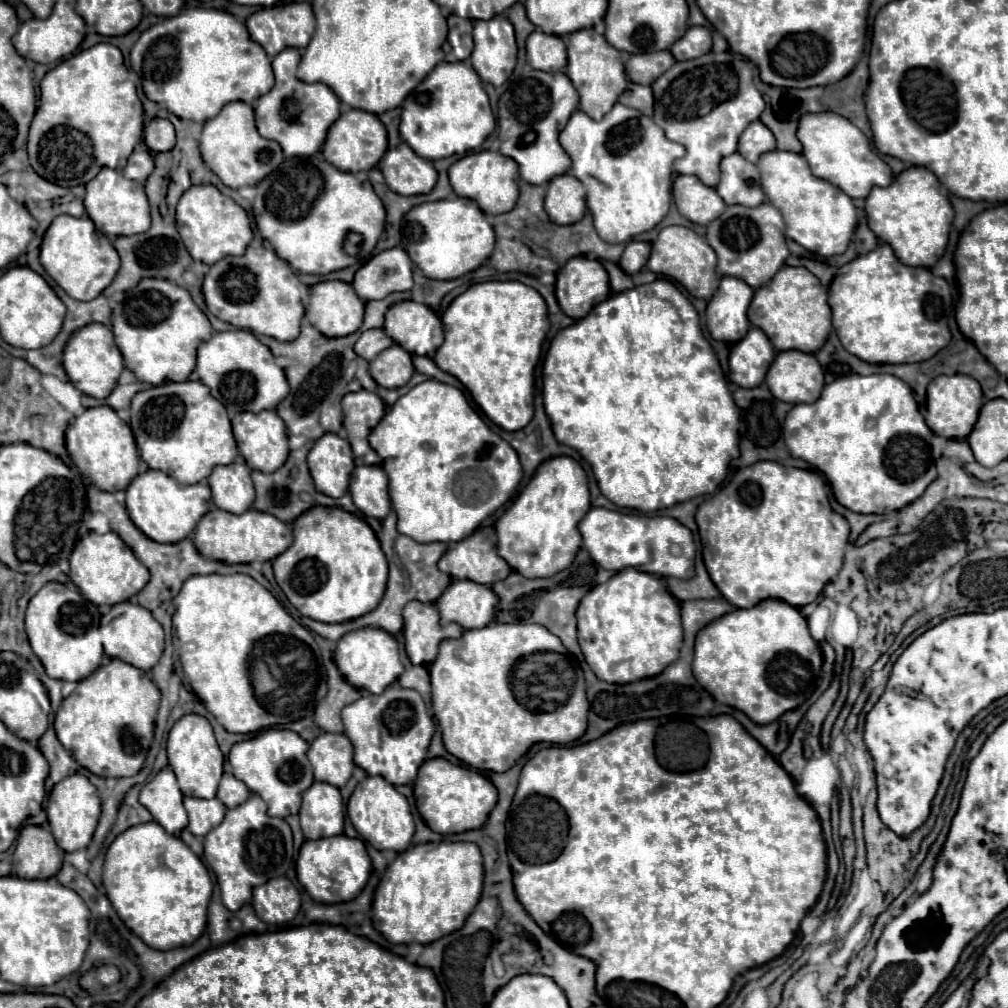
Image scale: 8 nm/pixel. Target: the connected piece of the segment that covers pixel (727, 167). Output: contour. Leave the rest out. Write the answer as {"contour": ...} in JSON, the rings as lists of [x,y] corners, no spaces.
{"contour":[[[732,153],[722,159],[720,169],[722,177],[716,191],[726,205],[758,207],[764,201],[760,173],[754,163],[742,159],[742,155],[738,153]]]}

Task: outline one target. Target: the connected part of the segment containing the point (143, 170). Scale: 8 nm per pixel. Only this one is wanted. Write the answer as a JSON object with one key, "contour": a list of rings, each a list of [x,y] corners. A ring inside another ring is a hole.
{"contour":[[[134,151],[124,167],[124,177],[126,179],[134,179],[138,183],[144,183],[146,177],[150,175],[150,171],[154,169],[154,161],[152,161],[152,155],[148,151]]]}

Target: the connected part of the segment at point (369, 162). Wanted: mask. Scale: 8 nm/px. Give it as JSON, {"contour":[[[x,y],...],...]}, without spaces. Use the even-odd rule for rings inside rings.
{"contour":[[[348,109],[328,129],[326,141],[322,145],[322,155],[328,163],[338,167],[340,171],[358,173],[358,171],[368,171],[372,167],[376,167],[376,163],[382,159],[386,147],[388,147],[386,127],[380,123],[380,119],[362,109]]]}

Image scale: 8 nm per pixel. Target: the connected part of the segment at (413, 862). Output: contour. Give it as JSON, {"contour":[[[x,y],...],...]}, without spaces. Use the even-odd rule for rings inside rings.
{"contour":[[[422,843],[400,853],[380,879],[372,901],[372,923],[390,943],[432,943],[452,931],[458,931],[476,907],[482,893],[482,853],[476,843]]]}

